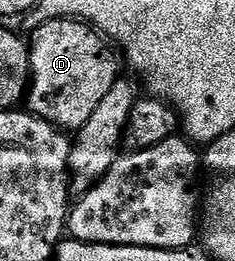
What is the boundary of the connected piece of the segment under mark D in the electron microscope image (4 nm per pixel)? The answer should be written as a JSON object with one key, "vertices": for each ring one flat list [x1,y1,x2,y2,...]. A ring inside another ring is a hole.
{"vertices":[[46,19,36,28,39,29,36,30,35,37,30,37,29,40,30,111,56,128,77,130,89,122,89,117,93,110,97,110,101,98,105,98,113,84,121,79,120,53,92,25,81,20]]}

